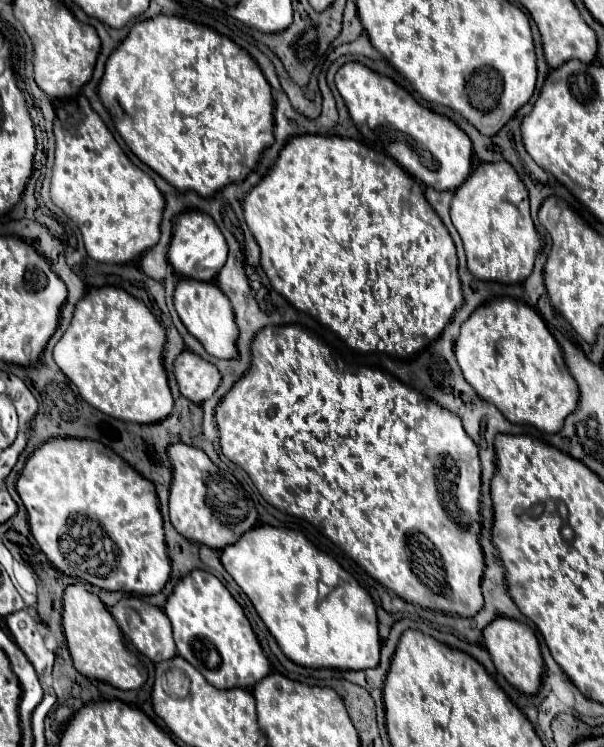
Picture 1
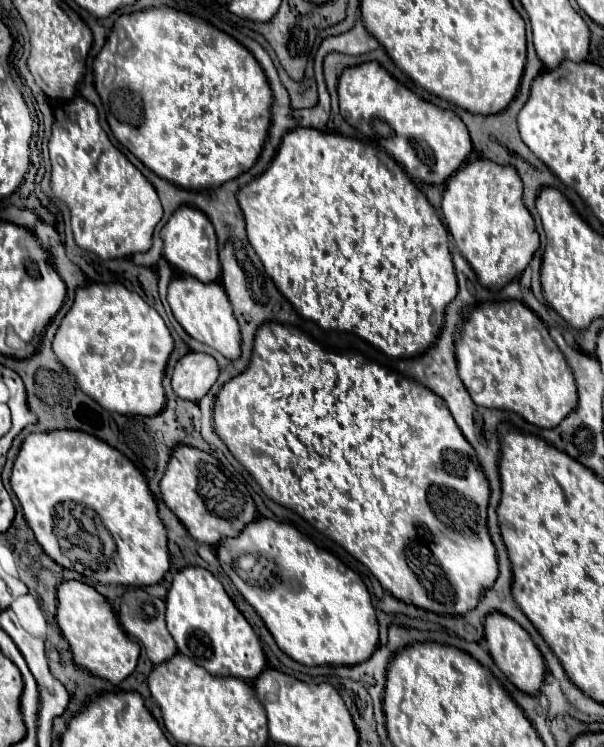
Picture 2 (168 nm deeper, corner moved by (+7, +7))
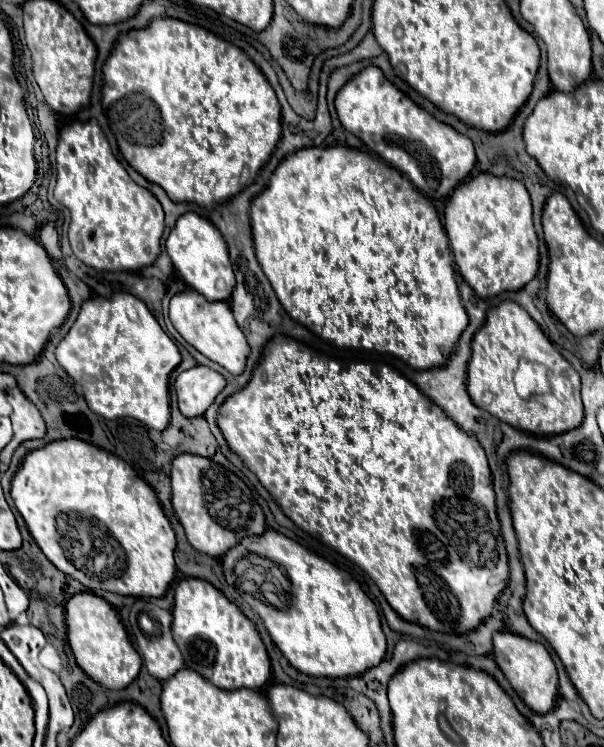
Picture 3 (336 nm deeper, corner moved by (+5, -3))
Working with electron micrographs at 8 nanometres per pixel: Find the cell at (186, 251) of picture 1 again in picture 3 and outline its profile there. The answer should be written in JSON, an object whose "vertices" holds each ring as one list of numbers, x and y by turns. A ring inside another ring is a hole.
{"vertices":[[192,211,184,213,166,239,166,251,172,257,176,271,194,291,204,295,208,301,228,301,232,287,236,287,236,279,224,237,208,219]]}

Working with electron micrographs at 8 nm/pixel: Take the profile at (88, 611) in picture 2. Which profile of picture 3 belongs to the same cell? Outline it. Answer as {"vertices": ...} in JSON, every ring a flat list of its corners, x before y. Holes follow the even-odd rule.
{"vertices":[[88,591,76,593,66,603,66,625,68,643,72,647,76,663,90,679,108,689,124,689,136,679,142,659,132,647,118,613,110,603]]}

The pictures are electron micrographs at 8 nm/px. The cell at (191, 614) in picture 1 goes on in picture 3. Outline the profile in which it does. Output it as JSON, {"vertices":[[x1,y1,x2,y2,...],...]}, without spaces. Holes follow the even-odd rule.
{"vertices":[[182,579,176,587,176,603,172,609,172,635,176,645,180,647,186,667,194,669,202,677,206,677,212,685,220,689,262,689,270,679,270,659,266,653,266,647,260,639,260,633,256,631,254,623,248,621,248,617,214,585,210,585,204,579]]}

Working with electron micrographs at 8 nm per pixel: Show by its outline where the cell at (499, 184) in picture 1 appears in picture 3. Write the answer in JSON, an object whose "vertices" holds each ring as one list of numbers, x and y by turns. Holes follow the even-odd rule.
{"vertices":[[480,173,456,187,444,209,444,229,460,275,482,299,502,291,520,291,538,273,532,201,524,183,516,179]]}

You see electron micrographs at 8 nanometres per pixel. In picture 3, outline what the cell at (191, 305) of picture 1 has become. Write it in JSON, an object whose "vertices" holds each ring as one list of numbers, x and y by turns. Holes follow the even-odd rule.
{"vertices":[[182,291,176,293,170,299,170,309,168,309,170,321,174,325,174,329,194,347,198,349,202,355,206,355,210,361,222,365,226,371,230,371,232,375,240,375,244,371,246,359,248,359,248,341,244,339,244,333,240,331,238,323,232,317,232,309,226,301,216,301,210,303,206,301,198,291]]}

